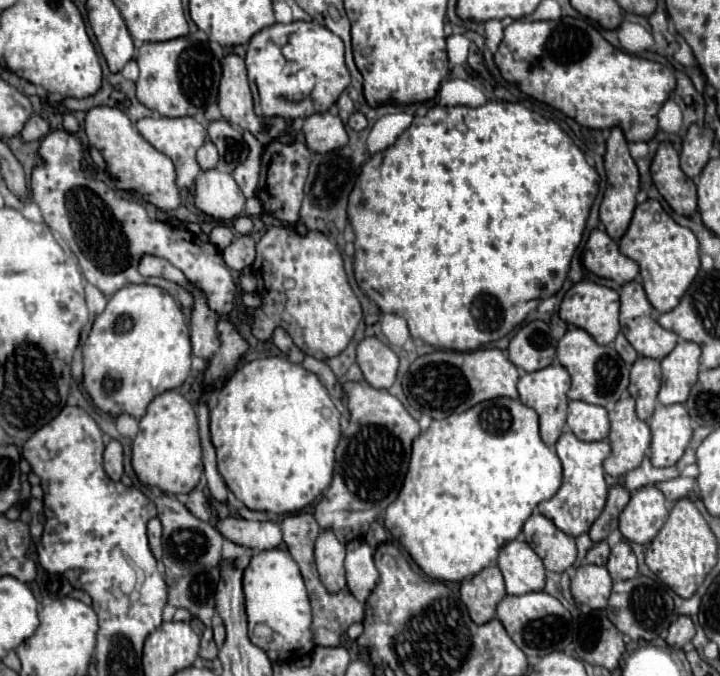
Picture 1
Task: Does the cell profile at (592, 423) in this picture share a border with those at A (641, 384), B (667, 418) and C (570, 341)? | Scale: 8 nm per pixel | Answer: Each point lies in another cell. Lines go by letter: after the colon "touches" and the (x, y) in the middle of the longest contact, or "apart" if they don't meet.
A: apart
B: apart
C: touches (587, 402)

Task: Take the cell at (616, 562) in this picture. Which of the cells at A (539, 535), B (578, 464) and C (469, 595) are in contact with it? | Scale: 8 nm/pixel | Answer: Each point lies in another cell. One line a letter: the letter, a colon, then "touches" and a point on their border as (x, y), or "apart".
A: apart
B: apart
C: apart

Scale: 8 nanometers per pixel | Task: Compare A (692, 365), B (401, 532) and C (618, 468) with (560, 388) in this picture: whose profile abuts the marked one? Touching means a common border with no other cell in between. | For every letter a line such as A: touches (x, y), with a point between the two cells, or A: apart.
A: apart
B: touches (538, 422)
C: apart

